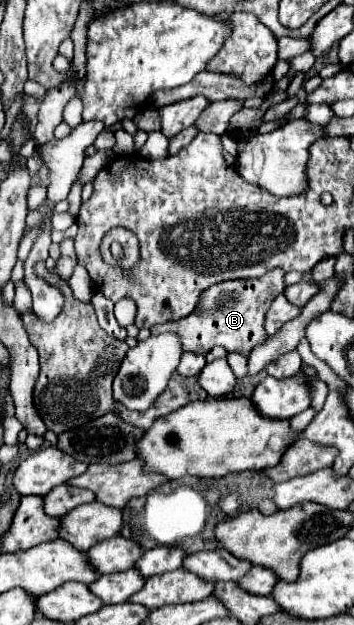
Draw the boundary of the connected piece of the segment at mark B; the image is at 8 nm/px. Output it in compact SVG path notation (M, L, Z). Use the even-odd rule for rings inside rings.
M271 269L263 277L257 279L239 279L239 281L223 281L215 287L209 287L197 305L197 309L179 321L169 321L161 325L153 325L151 333L175 331L181 335L183 349L207 355L213 347L225 347L227 351L235 351L241 355L249 355L251 347L263 343L267 339L267 331L263 327L265 313L269 311L271 301L285 291L285 271Z

